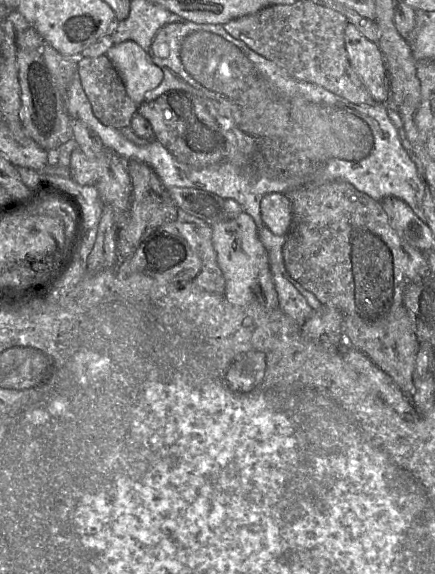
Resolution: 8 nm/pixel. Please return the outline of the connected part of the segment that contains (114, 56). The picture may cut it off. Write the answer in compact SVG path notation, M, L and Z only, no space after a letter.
M134 41L112 46L106 56L120 76L128 96L137 105L143 103L145 94L163 80L163 71Z

